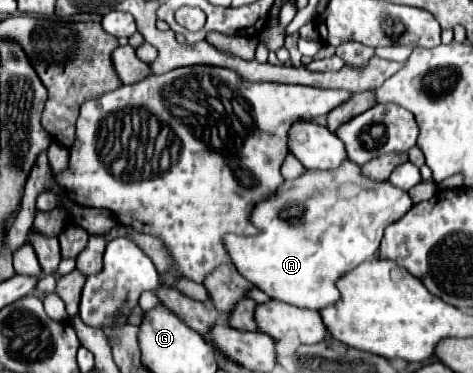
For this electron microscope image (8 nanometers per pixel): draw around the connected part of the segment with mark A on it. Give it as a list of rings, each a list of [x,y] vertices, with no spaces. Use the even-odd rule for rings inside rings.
[[[346,159],[338,169],[306,169],[298,179],[284,181],[272,197],[260,201],[250,213],[250,221],[260,233],[252,237],[228,233],[224,237],[224,247],[236,271],[270,299],[318,311],[338,301],[340,293],[336,289],[336,279],[358,267],[362,261],[374,257],[384,229],[404,217],[410,207],[412,201],[406,191],[394,187],[390,181],[374,181],[362,175],[360,165]]]

